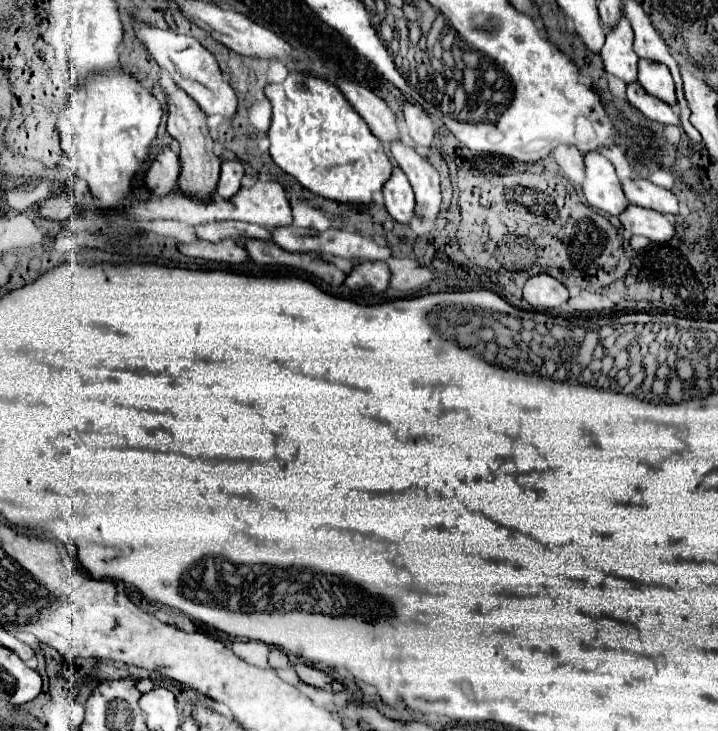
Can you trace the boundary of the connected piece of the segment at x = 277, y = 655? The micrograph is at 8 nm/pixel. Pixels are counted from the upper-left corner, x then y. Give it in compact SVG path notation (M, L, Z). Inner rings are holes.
M272 648L270 650L270 666L274 668L274 670L278 670L278 668L288 668L288 656L284 656L280 650L276 650L276 648Z

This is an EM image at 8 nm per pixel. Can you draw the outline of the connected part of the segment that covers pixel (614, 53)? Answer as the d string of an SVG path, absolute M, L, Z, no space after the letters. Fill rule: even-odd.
M624 16L616 22L614 28L610 28L606 32L606 44L600 54L602 54L604 66L610 74L622 78L626 84L630 80L636 80L638 56L634 56L632 28Z

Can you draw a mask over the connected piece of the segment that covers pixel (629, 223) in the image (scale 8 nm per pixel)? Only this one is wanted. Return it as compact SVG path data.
M628 204L618 218L630 234L646 236L652 242L668 242L674 234L674 226L670 224L670 220L664 214L650 208Z

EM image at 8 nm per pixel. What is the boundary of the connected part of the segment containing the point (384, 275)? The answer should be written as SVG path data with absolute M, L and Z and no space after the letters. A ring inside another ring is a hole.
M362 260L362 262L358 262L358 264L352 268L352 272L346 276L344 284L346 284L350 290L370 286L370 288L378 294L378 292L384 292L384 290L386 290L388 280L390 280L390 268L388 268L386 262Z

